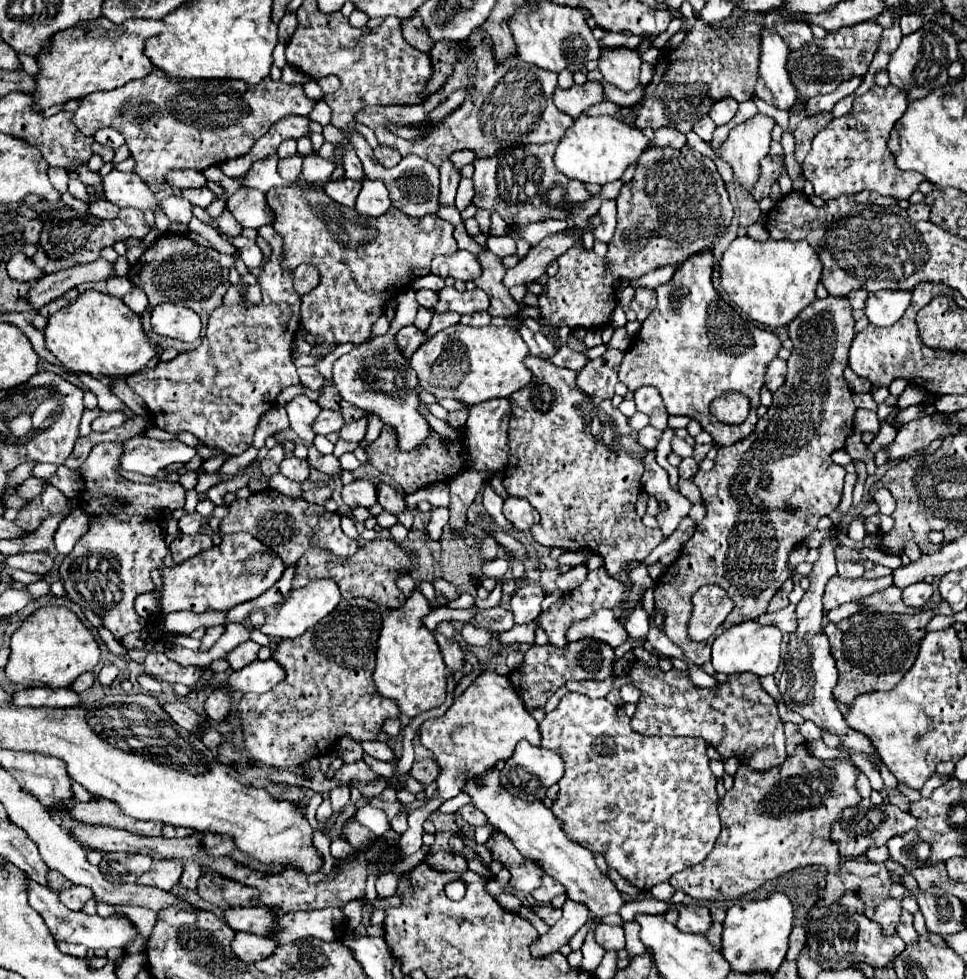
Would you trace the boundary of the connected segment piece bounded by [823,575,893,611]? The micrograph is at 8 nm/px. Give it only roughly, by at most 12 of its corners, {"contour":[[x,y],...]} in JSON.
{"contour":[[893,577],[829,579],[823,609],[883,591]]}

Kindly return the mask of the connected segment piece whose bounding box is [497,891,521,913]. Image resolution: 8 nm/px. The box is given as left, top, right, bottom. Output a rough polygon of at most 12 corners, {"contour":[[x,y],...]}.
{"contour":[[505,891],[497,901],[503,909],[517,913],[519,899]]}

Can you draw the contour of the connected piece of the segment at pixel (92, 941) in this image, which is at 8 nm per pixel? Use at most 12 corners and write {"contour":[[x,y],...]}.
{"contour":[[35,885],[29,903],[55,941],[87,949],[123,947],[137,937],[125,917],[69,911]]}

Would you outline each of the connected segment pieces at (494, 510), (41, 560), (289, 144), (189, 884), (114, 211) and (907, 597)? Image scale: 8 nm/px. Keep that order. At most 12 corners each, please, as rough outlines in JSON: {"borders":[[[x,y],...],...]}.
{"borders":[[[489,483],[483,487],[483,505],[501,529],[511,523],[501,513],[503,499]],[[47,553],[7,557],[9,567],[45,575],[53,567]],[[287,139],[277,149],[281,159],[297,155],[297,141]],[[189,861],[183,869],[181,885],[197,889],[197,879],[201,877],[201,867]],[[99,197],[89,201],[89,211],[99,219],[115,219],[119,207]],[[925,581],[903,589],[903,603],[923,609],[933,595]]]}

